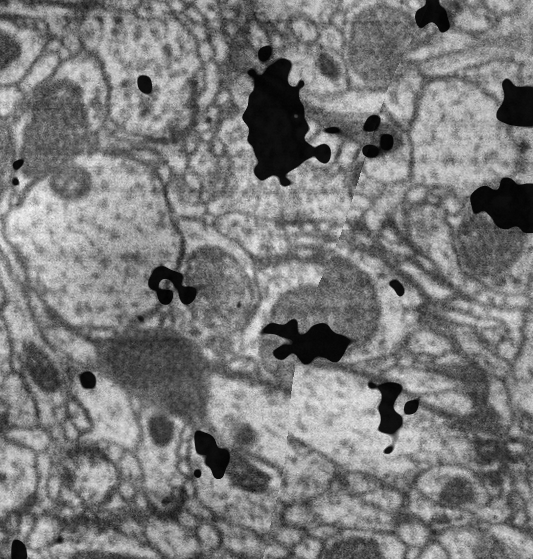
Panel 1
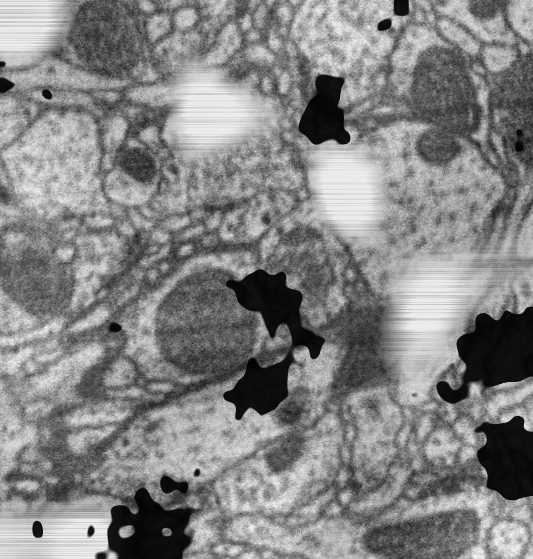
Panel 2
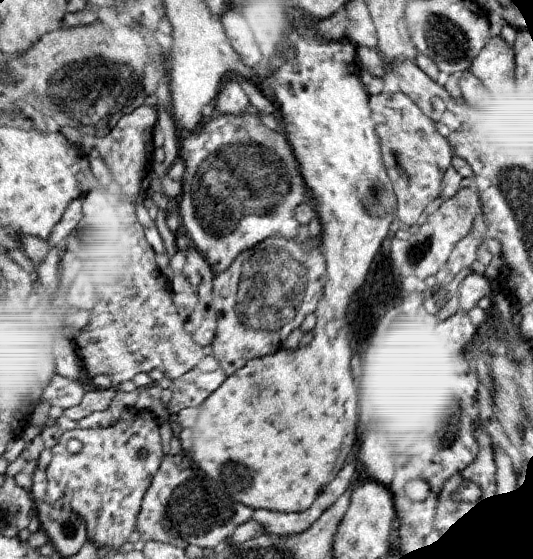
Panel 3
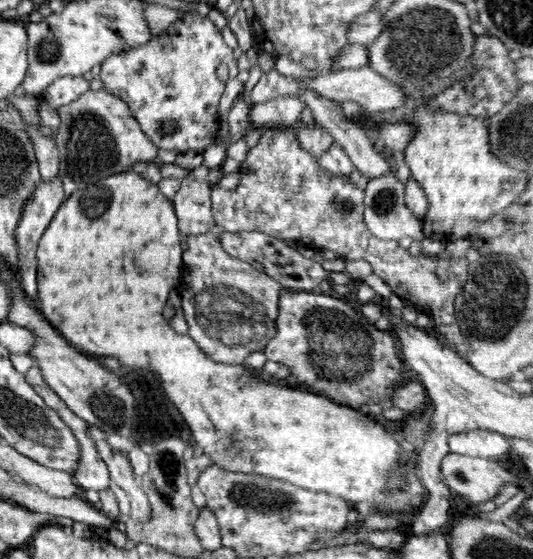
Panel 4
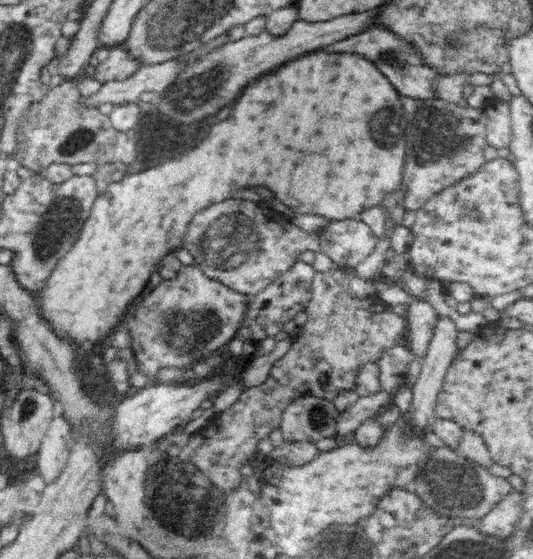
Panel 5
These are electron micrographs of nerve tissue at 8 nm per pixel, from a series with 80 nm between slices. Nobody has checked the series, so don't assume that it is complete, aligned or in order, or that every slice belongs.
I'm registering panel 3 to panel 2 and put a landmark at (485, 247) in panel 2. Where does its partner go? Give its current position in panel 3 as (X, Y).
(344, 460)

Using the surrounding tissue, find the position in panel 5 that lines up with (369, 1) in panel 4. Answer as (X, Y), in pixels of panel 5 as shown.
(494, 450)

